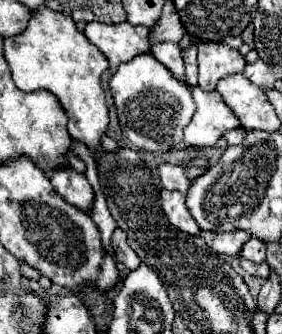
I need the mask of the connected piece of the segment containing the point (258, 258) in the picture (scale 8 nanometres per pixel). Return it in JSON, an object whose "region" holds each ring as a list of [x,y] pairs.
{"region":[[[250,238],[240,252],[242,258],[252,260],[252,262],[264,262],[266,260],[266,244],[262,244],[262,240],[258,238]]]}

